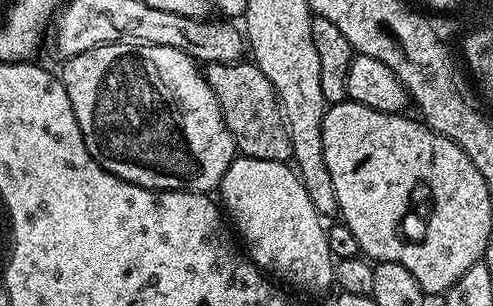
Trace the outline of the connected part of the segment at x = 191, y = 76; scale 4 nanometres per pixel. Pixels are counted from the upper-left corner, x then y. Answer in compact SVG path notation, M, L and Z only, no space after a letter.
M111 43L103 47L95 47L91 51L83 51L83 55L75 55L64 62L65 70L59 73L61 82L65 84L67 99L71 99L71 107L75 111L75 119L81 128L83 139L87 143L87 151L91 151L94 159L111 175L148 189L189 189L193 193L212 194L220 186L223 175L235 156L235 146L231 131L225 126L221 108L217 102L215 91L207 83L202 66L193 58L175 47L159 47L158 45L139 45L127 51L123 43Z

